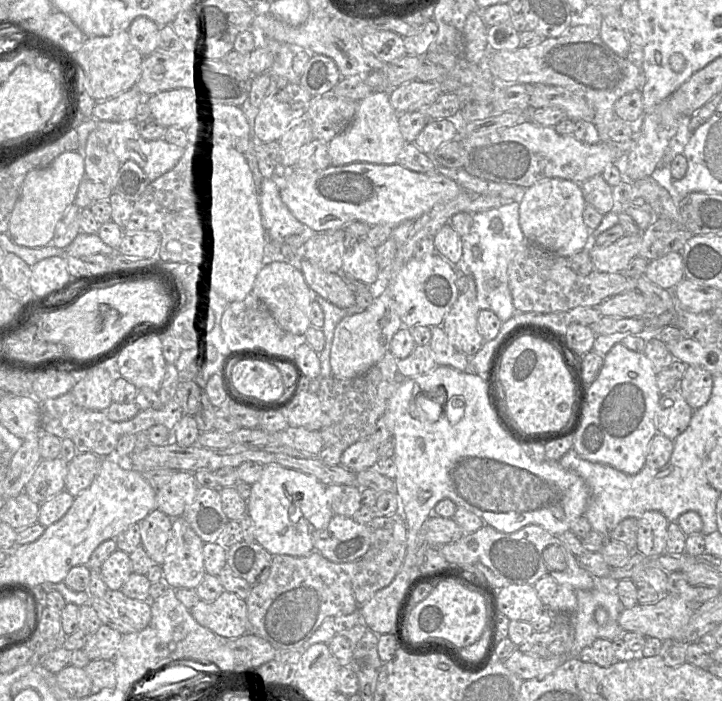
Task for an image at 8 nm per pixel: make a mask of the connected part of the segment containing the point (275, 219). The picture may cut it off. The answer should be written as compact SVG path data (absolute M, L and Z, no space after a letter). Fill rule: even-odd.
M262 180L258 185L259 205L262 216L262 223L265 228L268 240L279 240L285 236L300 235L303 237L303 245L305 241L311 237L314 232L297 220L284 204L280 196L279 182L275 180Z

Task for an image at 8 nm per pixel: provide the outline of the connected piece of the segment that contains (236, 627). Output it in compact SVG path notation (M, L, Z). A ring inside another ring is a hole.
M224 591L212 602L199 601L190 610L203 627L226 638L238 638L249 632L246 600Z

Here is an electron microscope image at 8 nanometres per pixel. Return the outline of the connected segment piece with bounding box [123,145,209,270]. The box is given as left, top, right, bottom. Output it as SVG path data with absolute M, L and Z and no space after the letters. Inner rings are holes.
M209 145L182 147L183 155L177 164L150 181L141 196L133 202L133 210L124 231L147 230L160 236L157 258L160 262L177 262L207 270L208 247L198 229L198 177L204 149Z

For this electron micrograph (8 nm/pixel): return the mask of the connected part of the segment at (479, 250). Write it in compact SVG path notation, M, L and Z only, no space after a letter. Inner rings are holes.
M509 202L497 208L492 208L489 210L473 213L471 231L469 234L462 237L463 254L460 263L457 266L455 266L455 268L457 271L462 271L464 272L464 274L470 274L473 277L477 288L477 304L479 309L492 311L501 320L502 323L509 320L512 316L514 316L515 313L523 313L523 312L516 312L512 303L512 296L508 283L508 265L511 259L517 253L517 251L524 248L528 244L530 244L530 242L525 237L519 223L519 202Z

